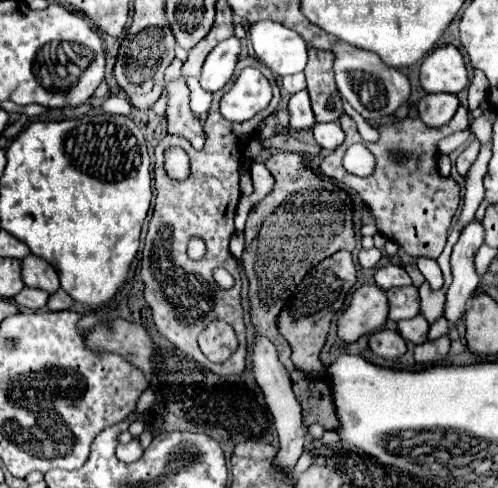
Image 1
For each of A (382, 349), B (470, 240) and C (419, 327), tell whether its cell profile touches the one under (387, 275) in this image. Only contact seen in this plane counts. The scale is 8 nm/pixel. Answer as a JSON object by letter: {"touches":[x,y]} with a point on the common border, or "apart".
{"A":"apart","B":"apart","C":"apart"}

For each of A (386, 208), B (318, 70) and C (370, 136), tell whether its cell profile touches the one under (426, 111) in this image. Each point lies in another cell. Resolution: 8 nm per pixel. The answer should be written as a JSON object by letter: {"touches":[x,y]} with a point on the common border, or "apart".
{"A":{"touches":[440,125]},"B":"apart","C":"apart"}

